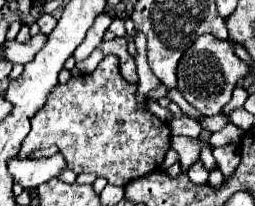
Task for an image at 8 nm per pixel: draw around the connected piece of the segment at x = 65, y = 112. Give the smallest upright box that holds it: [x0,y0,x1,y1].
[18,54,170,186]

